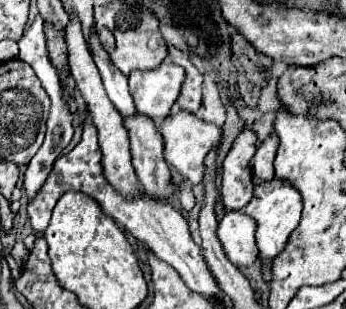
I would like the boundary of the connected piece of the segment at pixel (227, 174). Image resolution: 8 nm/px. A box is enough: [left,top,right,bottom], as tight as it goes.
[222,127,256,211]

